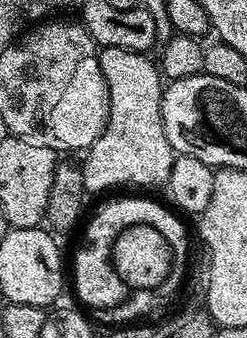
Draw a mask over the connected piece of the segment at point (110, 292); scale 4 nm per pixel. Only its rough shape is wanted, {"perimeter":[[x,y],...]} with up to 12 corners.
{"perimeter":[[117,196],[88,217],[71,282],[91,310],[127,296],[111,249],[136,224],[173,224],[157,200]]}

